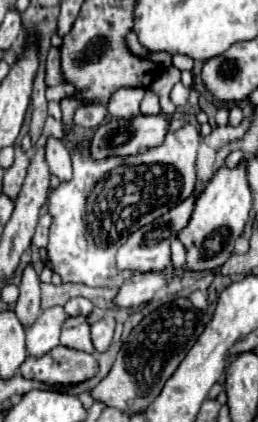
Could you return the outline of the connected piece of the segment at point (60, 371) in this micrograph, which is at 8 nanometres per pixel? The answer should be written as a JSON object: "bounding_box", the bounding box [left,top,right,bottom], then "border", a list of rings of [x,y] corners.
{"bounding_box":[20,346,98,386],"border":[[[56,346],[44,358],[28,356],[20,366],[20,374],[30,380],[44,382],[48,386],[76,386],[94,378],[98,362],[94,354],[78,352],[66,346]]]}

